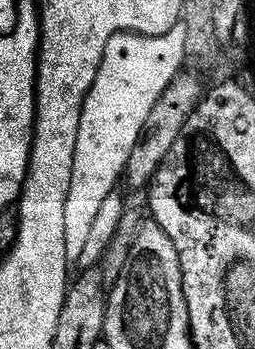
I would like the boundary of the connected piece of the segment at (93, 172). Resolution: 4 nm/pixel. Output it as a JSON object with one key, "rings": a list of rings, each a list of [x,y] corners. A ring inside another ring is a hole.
{"rings":[[[182,21],[173,25],[160,35],[139,35],[136,31],[118,31],[109,37],[103,50],[101,65],[97,69],[97,77],[93,77],[93,85],[83,99],[81,121],[77,129],[77,149],[73,153],[73,173],[69,181],[69,193],[65,197],[65,253],[68,260],[77,258],[87,240],[89,228],[93,225],[93,217],[97,217],[97,209],[101,209],[101,201],[116,190],[123,174],[123,167],[129,161],[129,149],[133,149],[133,141],[141,133],[141,125],[145,125],[145,117],[149,117],[149,109],[161,97],[161,93],[169,85],[169,81],[178,75],[185,63],[185,25]]]}

